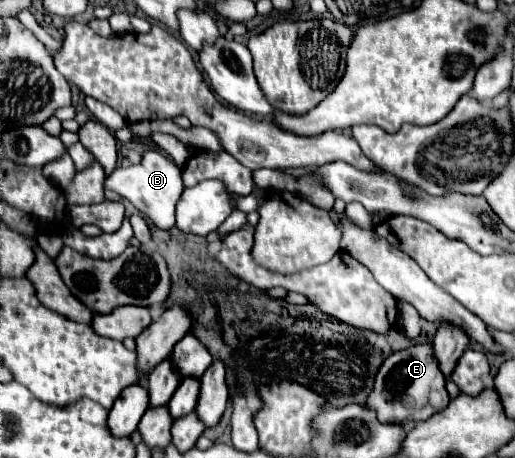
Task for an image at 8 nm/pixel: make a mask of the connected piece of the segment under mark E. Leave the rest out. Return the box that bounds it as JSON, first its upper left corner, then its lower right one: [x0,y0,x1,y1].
[367,339,449,423]

